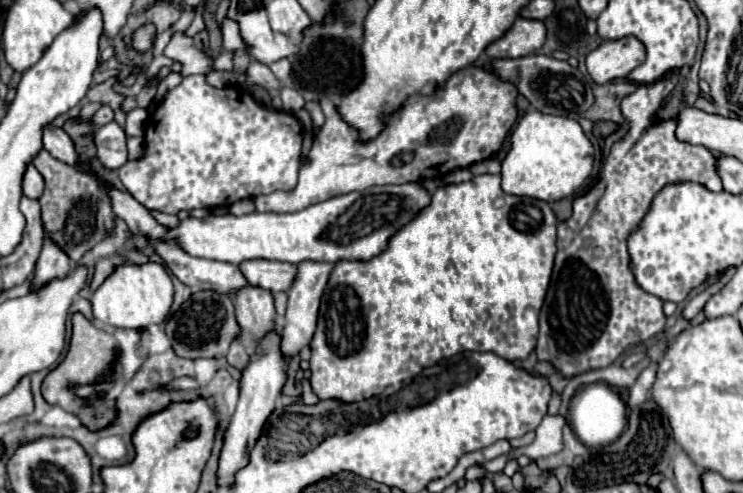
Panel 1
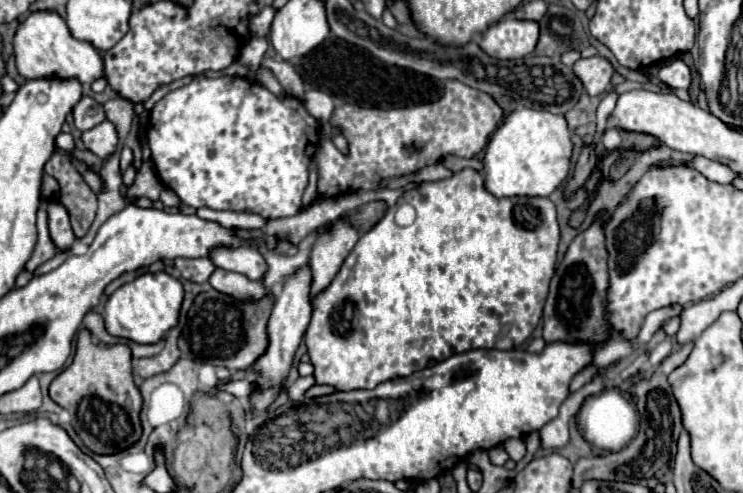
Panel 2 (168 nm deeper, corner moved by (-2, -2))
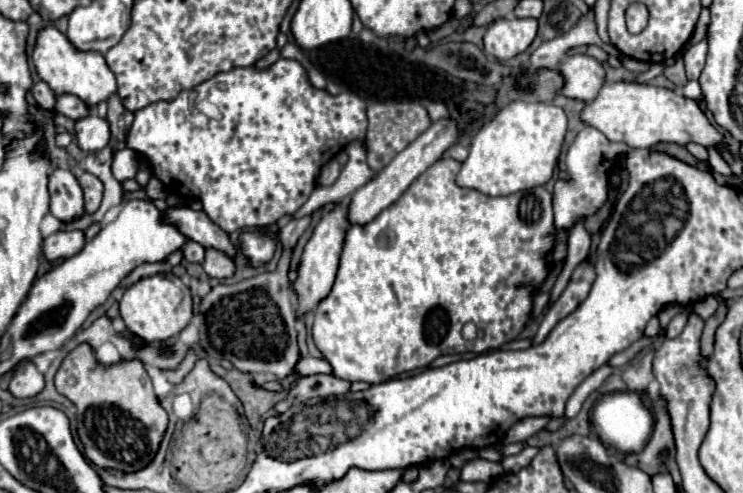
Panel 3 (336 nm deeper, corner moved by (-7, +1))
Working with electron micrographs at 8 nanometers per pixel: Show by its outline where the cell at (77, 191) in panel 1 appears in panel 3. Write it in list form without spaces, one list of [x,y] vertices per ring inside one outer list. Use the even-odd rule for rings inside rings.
[[[82,171],[78,175],[78,181],[80,181],[80,187],[84,191],[84,211],[96,213],[96,209],[102,203],[102,183],[100,183],[100,179],[94,177],[92,173]]]

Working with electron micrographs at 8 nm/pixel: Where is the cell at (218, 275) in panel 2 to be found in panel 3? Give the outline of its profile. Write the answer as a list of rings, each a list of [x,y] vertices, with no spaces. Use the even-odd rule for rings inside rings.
[[[208,249],[206,251],[206,259],[202,263],[204,271],[214,277],[214,279],[226,279],[226,277],[234,277],[234,263],[220,251],[214,251],[214,249]]]

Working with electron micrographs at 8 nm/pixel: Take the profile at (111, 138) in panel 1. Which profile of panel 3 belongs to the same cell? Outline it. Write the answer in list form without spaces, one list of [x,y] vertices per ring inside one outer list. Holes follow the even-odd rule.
[[[98,115],[76,121],[76,141],[84,151],[100,151],[110,143],[110,123]]]

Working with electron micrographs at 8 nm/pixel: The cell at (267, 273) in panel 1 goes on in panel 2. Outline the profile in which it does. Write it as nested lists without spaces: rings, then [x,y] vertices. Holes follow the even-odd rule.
[[[217,246],[209,252],[209,258],[215,266],[245,274],[251,280],[261,280],[267,272],[265,258],[251,246]]]

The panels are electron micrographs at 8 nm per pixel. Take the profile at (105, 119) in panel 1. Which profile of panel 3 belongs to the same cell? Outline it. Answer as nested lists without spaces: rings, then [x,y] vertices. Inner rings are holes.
[[[58,95],[56,111],[74,119],[74,121],[84,119],[92,113],[92,109],[88,105],[84,105],[84,101],[80,101],[80,97],[72,97],[72,95]]]

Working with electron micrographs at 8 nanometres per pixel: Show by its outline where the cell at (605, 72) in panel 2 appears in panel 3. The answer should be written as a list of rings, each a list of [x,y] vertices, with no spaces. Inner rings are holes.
[[[572,55],[566,59],[566,63],[560,67],[566,85],[564,85],[564,95],[580,101],[594,101],[596,93],[600,93],[604,81],[606,81],[606,71],[604,65],[590,57],[590,55]]]

